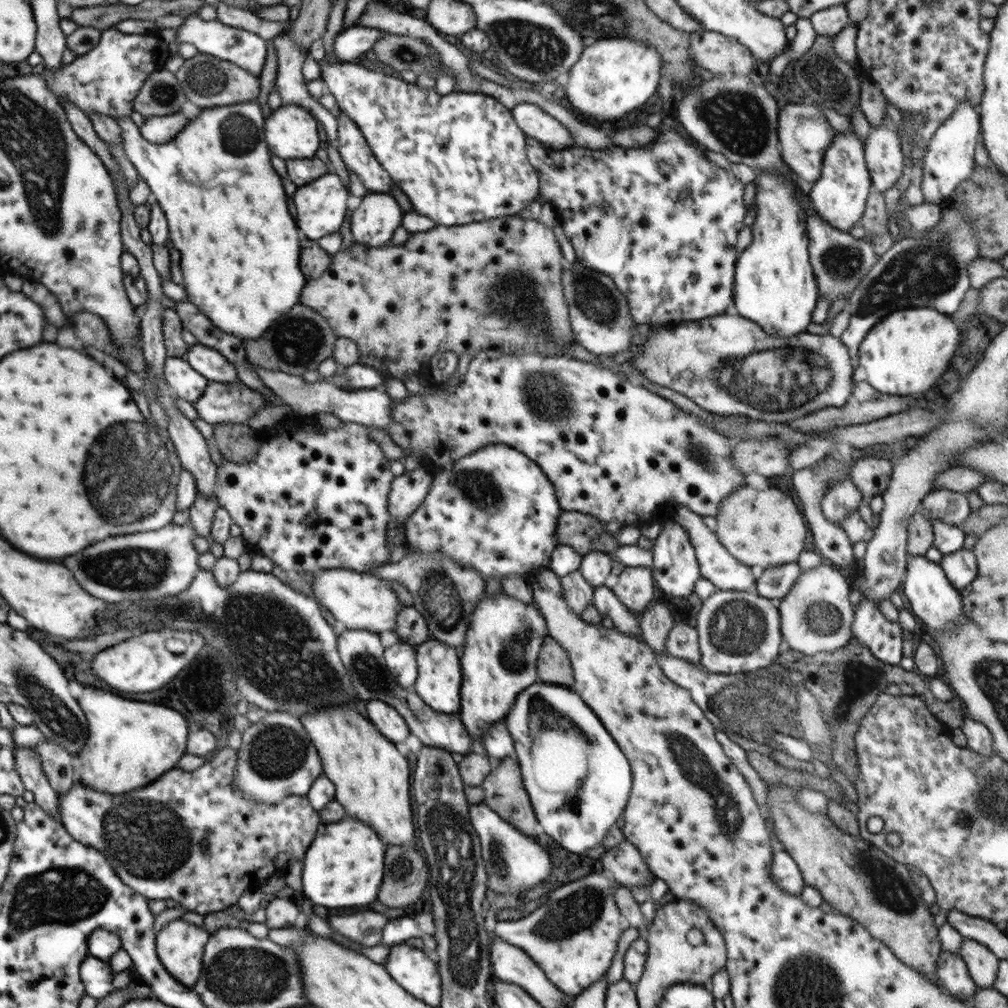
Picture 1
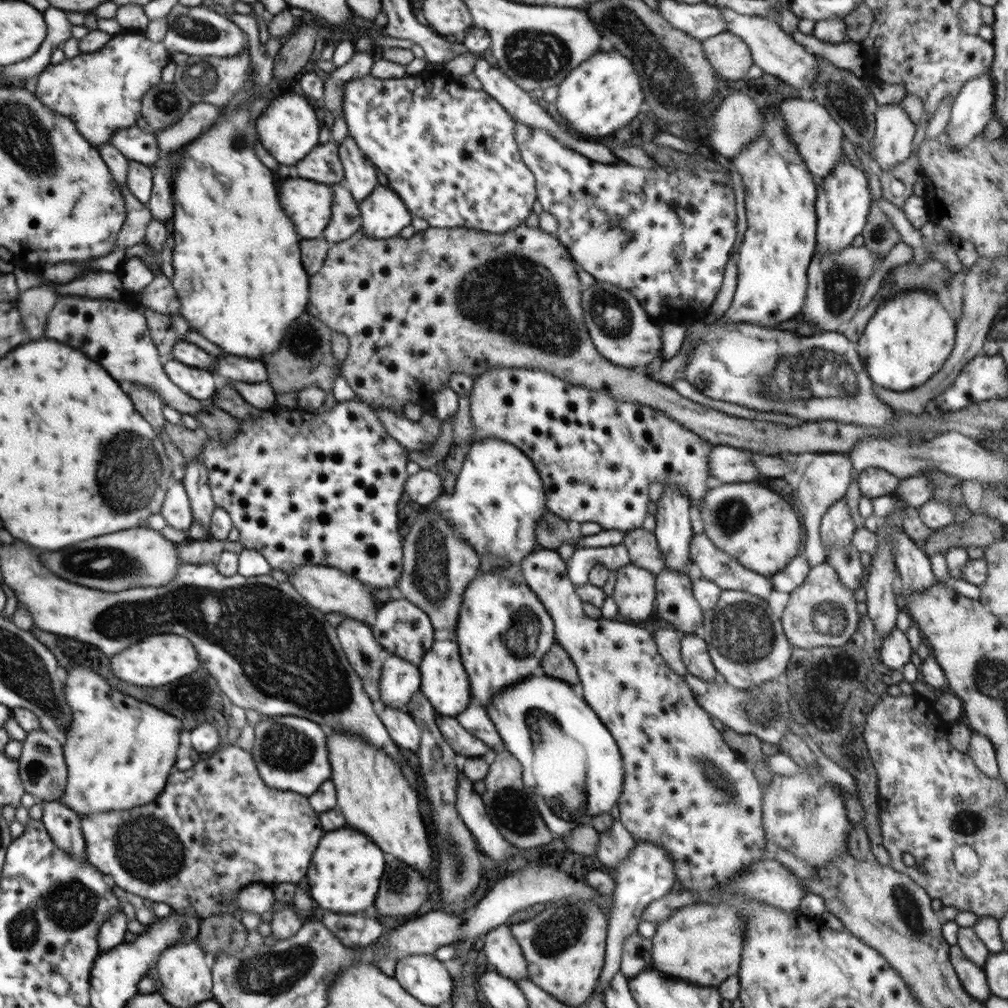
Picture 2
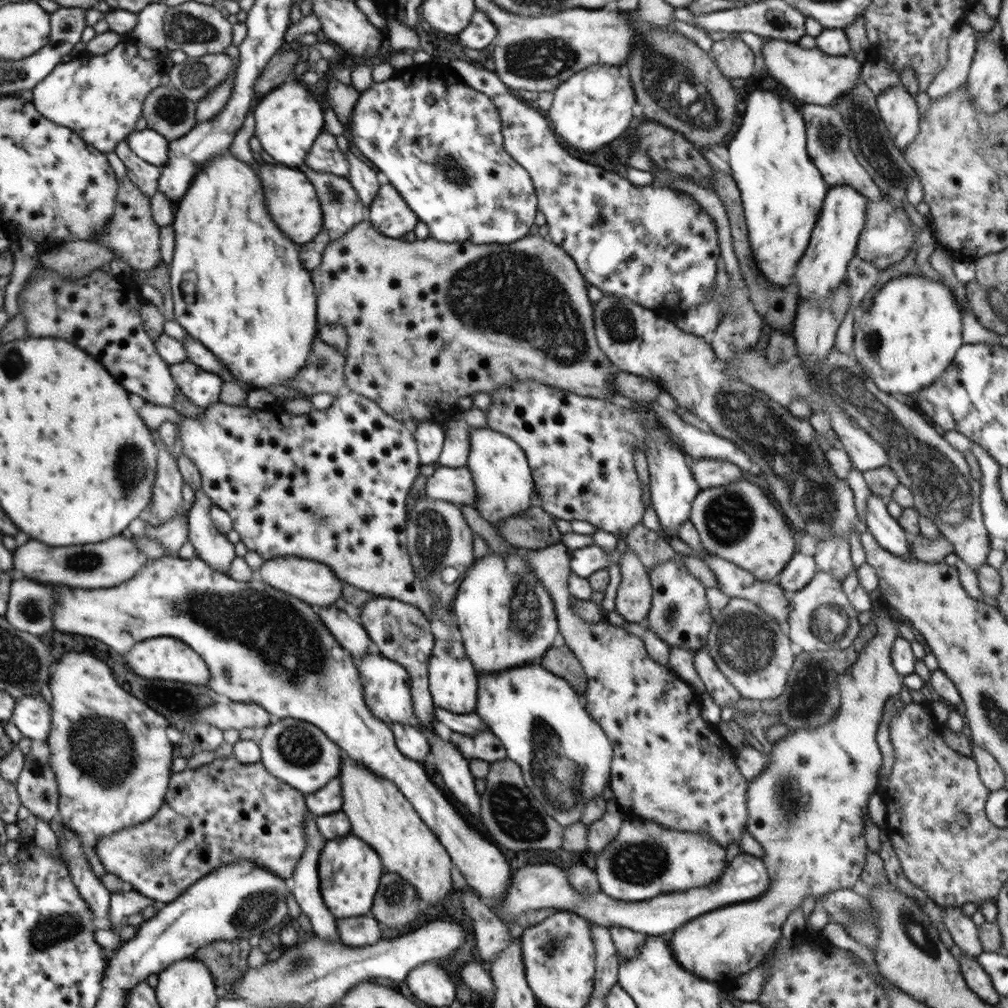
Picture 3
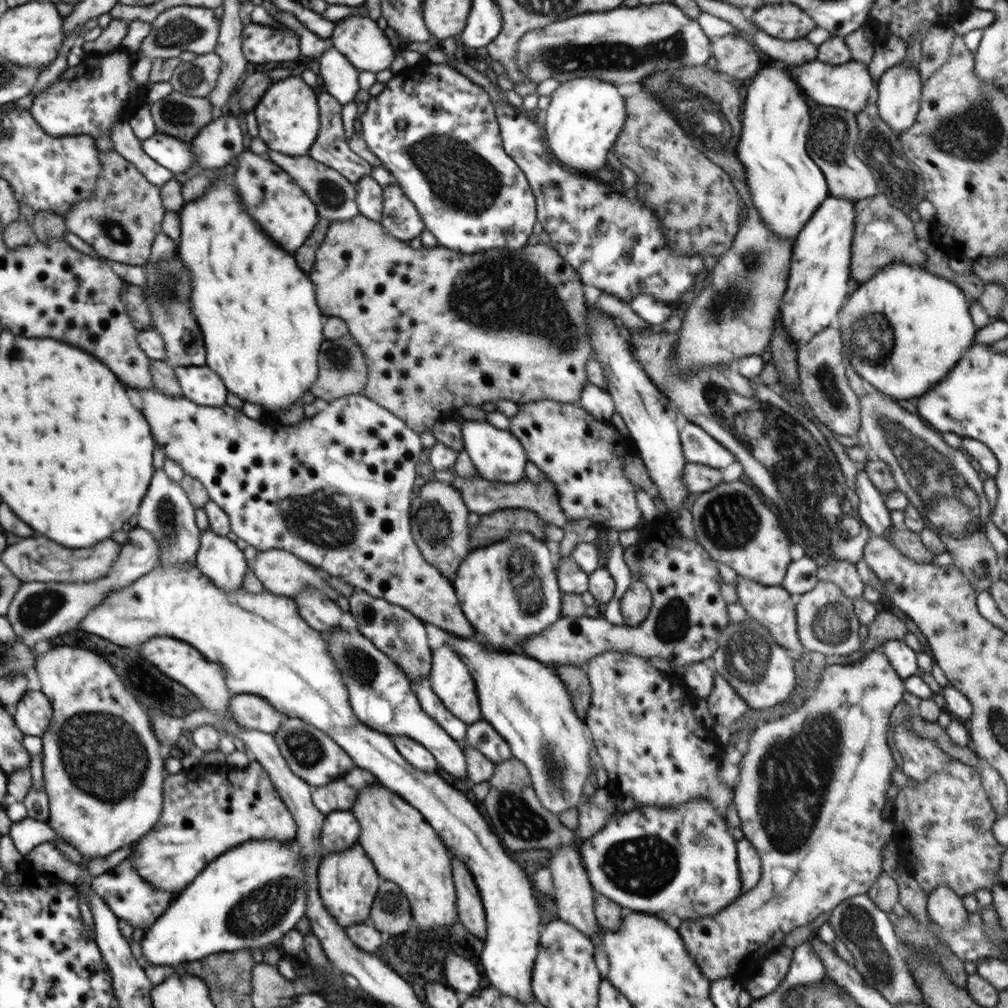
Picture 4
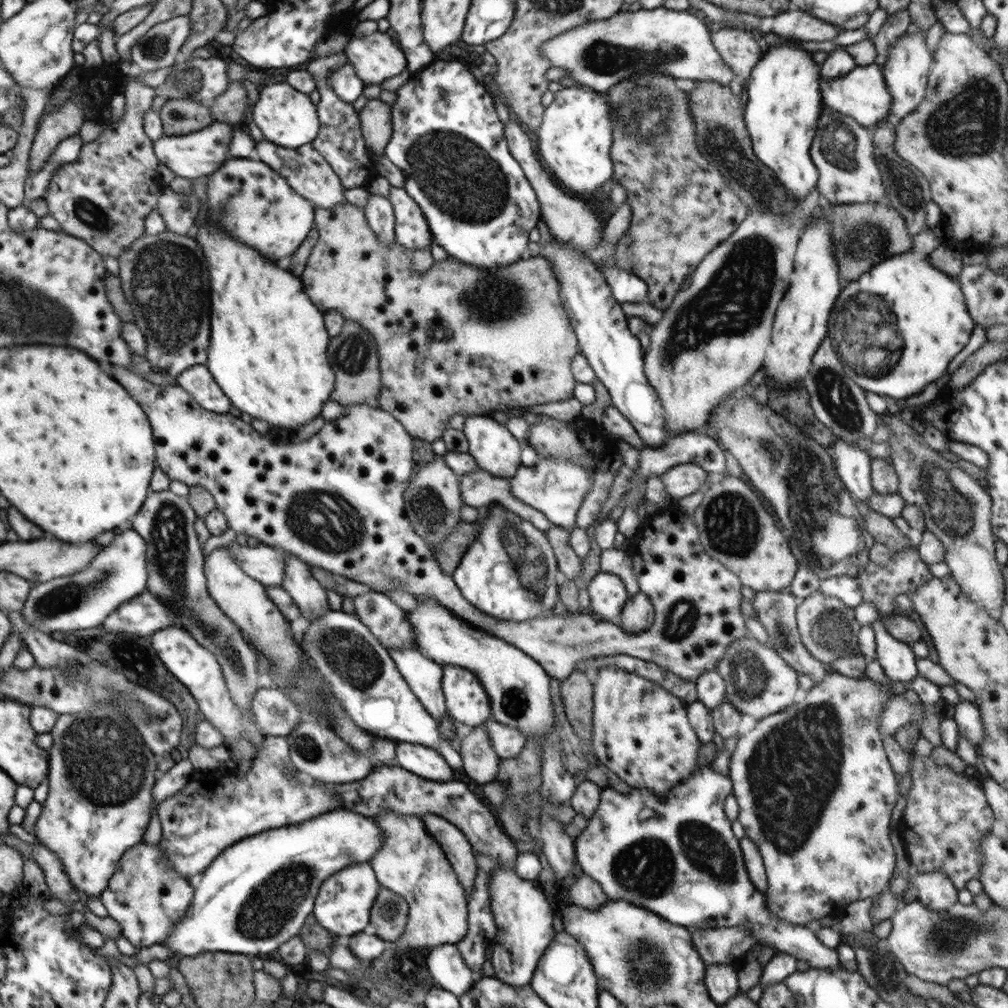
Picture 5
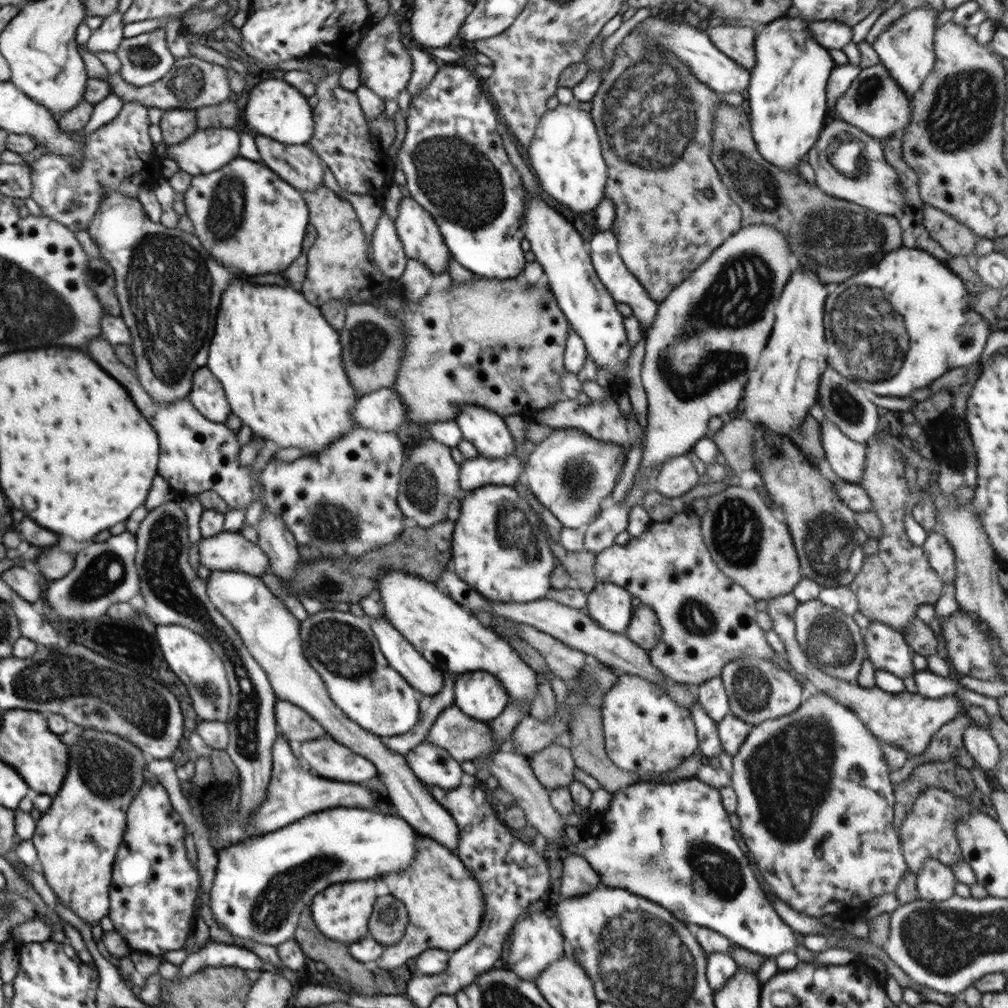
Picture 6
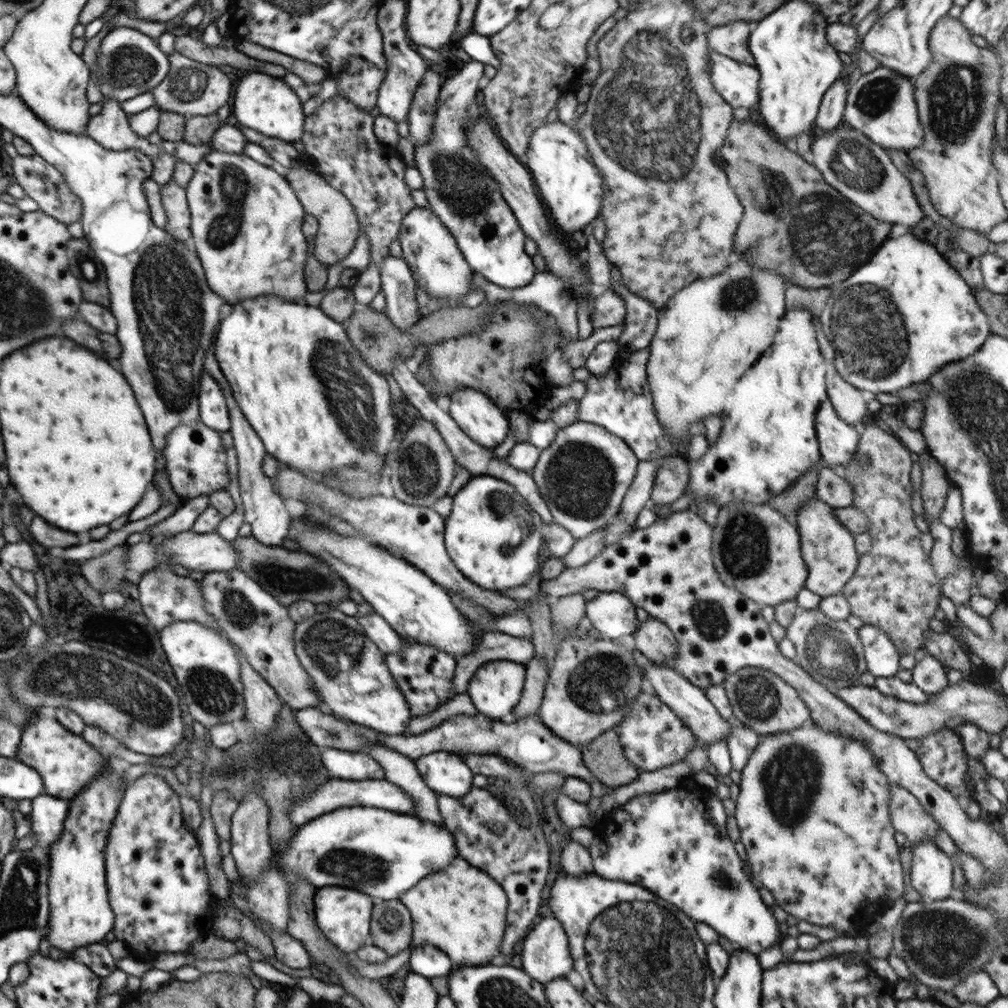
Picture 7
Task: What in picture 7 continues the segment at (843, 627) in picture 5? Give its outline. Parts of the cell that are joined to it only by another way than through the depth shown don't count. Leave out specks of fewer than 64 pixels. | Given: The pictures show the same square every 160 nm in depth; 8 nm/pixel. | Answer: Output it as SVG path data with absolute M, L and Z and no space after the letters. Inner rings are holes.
M818 608L801 609L787 626L785 638L794 644L802 670L810 670L810 678L834 691L861 684L860 675L867 672L866 657L857 630L848 621L832 621Z

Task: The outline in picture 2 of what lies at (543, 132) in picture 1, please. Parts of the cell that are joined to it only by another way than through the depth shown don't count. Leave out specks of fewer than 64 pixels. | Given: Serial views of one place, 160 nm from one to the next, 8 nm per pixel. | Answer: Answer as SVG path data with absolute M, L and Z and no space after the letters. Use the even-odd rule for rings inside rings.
M477 55L476 59L474 59L474 66L471 72L479 79L483 86L483 90L494 97L494 100L496 100L512 118L520 121L522 124L527 124L532 128L544 129L552 138L561 142L562 146L575 150L577 153L583 154L590 160L595 160L596 162L602 162L604 164L622 161L614 155L612 150L608 150L606 146L602 146L602 144L598 144L598 142L596 142L596 144L584 142L580 135L576 133L572 134L572 132L567 130L566 127L563 127L563 125L559 126L554 119L552 119L550 114L547 113L546 109L543 110L539 106L537 98L534 97L532 93L522 90L522 88L520 88L507 74L504 74L493 64L493 61L488 55Z

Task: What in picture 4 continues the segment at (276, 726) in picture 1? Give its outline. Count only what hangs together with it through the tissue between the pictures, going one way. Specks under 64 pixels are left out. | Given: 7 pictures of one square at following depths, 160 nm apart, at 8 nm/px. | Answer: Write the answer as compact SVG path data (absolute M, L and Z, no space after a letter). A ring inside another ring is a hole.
M285 717L274 736L289 769L310 786L322 787L342 779L354 767L353 760L343 748L325 732L303 720Z

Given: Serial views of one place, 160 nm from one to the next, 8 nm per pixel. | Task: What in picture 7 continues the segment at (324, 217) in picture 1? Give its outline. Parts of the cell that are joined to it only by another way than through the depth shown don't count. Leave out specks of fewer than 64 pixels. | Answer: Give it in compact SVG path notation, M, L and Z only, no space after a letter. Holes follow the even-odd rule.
M212 150L201 157L194 169L185 189L191 212L191 236L208 286L231 306L246 296L264 295L273 295L288 303L306 303L304 295L310 293L305 281L308 245L302 230L306 214L281 169L264 166L243 152L230 154Z

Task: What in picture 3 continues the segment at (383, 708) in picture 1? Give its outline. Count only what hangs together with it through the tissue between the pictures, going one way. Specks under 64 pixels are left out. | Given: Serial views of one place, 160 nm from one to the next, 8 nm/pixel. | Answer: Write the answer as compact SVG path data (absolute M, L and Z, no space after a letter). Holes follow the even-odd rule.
M390 724L398 750L410 760L424 762L431 760L430 745L421 730L409 724Z

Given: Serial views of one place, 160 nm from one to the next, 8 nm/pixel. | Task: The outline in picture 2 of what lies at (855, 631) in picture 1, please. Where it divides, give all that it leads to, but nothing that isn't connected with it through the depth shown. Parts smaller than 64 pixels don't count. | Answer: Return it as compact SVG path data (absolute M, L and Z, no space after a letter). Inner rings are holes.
M895 627L883 638L879 649L879 659L885 668L893 669L897 673L906 663L911 662L912 653L913 650L905 632Z

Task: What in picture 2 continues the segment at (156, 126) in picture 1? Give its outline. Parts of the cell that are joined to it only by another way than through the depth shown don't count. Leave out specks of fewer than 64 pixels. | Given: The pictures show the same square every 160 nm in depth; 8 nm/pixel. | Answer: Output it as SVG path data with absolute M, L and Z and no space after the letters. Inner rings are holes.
M206 103L192 105L176 124L155 133L161 152L175 151L190 143L212 126L223 112L223 108Z

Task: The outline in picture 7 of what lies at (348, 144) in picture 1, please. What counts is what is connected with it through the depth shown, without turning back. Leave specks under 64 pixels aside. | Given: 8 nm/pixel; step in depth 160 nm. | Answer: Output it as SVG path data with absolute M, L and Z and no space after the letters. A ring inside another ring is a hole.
M390 253L380 265L381 290L385 297L385 309L382 311L390 318L392 325L408 333L418 321L415 278L403 257L393 257Z

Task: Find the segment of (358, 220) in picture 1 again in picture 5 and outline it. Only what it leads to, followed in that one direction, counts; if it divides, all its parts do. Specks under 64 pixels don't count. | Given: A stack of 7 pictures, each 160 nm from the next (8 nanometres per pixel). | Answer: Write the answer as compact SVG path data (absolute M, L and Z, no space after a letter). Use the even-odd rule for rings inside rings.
M391 187L388 200L395 214L395 242L408 251L430 250L433 236L420 205L398 187Z

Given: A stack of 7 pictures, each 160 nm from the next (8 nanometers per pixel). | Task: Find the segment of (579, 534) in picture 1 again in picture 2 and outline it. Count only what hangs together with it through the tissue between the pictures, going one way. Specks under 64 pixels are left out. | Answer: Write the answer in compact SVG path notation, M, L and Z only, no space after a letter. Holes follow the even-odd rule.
M546 511L537 522L535 539L540 548L544 549L557 549L562 543L572 543L579 547L579 541L576 542L568 530L568 521L550 511Z

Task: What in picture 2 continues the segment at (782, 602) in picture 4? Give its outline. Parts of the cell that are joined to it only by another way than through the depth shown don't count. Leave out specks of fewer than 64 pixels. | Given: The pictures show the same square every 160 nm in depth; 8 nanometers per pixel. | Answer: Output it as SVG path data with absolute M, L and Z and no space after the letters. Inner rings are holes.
M704 533L694 535L690 541L690 546L690 558L696 566L699 566L704 579L714 582L721 590L748 592L767 601L773 591L773 586L768 576L764 577L748 567L742 566L742 563L720 550Z

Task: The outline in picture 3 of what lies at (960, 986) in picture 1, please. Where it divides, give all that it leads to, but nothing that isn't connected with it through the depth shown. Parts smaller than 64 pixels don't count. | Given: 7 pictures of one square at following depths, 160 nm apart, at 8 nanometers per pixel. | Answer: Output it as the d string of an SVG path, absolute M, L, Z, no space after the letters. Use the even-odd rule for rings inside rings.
M961 955L957 958L959 967L967 985L972 989L985 1003L998 1006L1000 996L993 987L988 973L977 963L976 957L965 958Z

